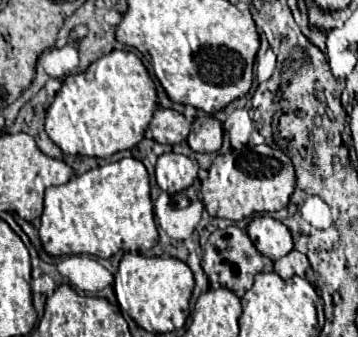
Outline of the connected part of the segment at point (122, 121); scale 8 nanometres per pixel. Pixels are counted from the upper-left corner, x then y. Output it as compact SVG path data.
M112 51L84 73L62 81L62 89L46 111L46 133L64 153L110 157L142 141L156 107L156 89L142 61L132 51Z

